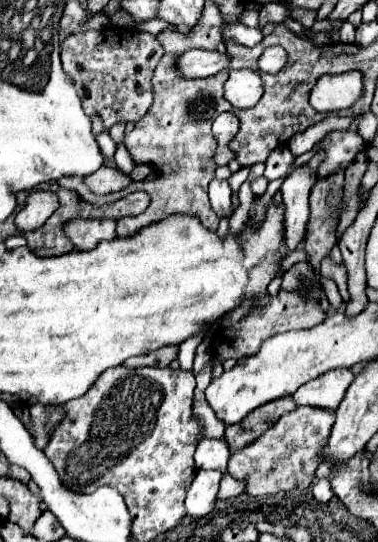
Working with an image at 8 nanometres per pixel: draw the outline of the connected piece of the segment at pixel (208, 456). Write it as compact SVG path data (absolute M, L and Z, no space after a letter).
M202 439L195 451L195 465L198 469L226 470L230 452L228 445L221 439Z

